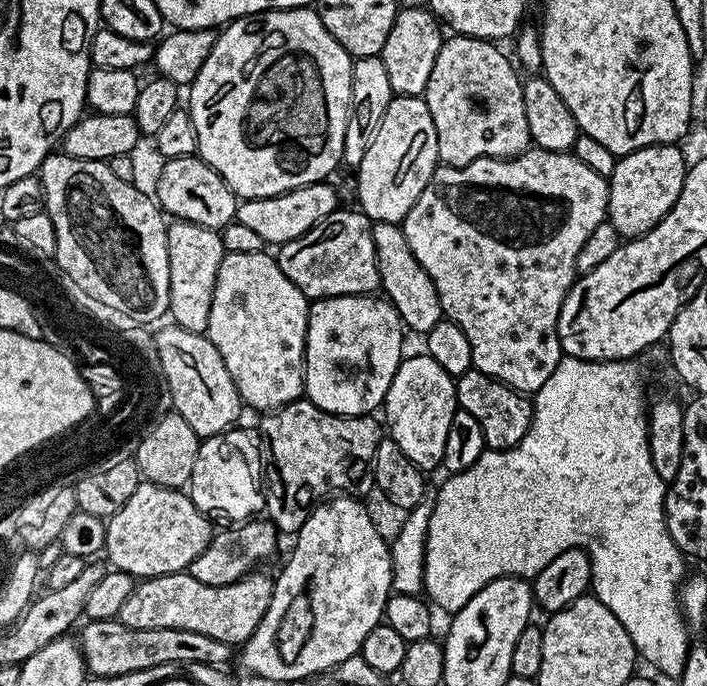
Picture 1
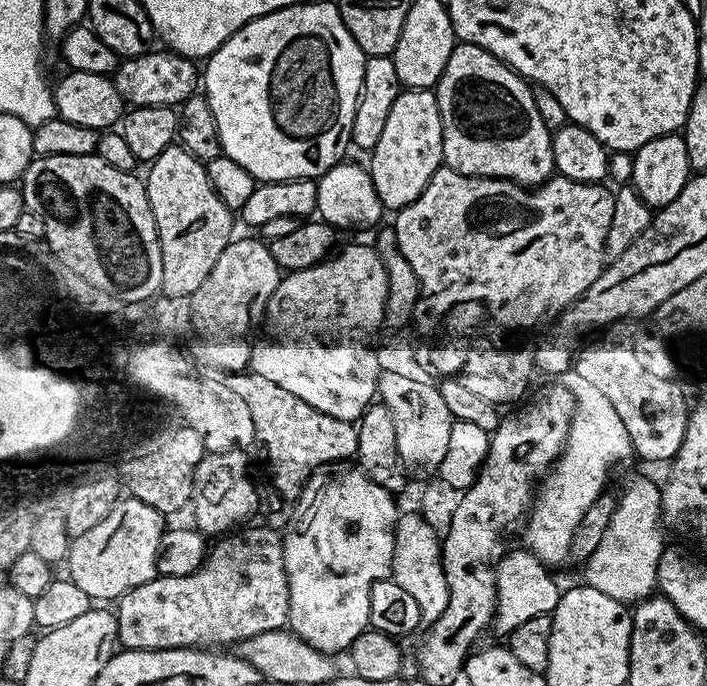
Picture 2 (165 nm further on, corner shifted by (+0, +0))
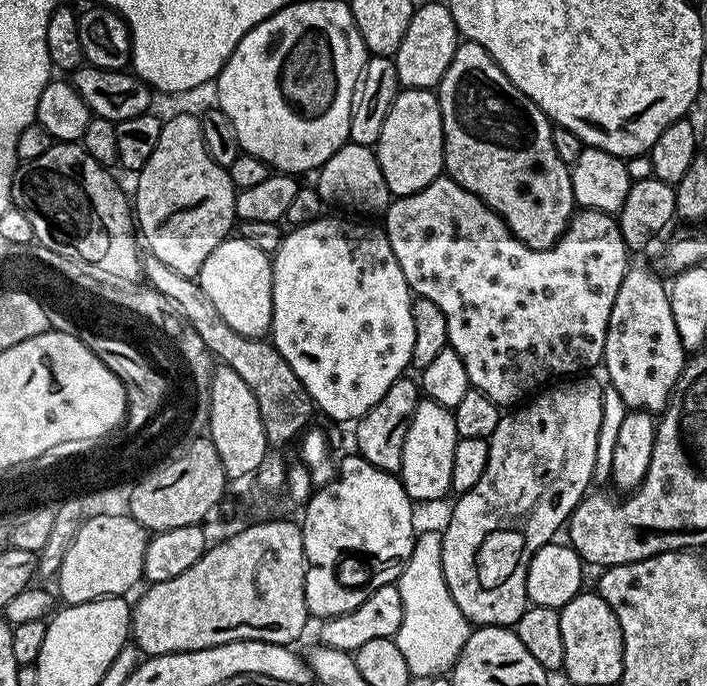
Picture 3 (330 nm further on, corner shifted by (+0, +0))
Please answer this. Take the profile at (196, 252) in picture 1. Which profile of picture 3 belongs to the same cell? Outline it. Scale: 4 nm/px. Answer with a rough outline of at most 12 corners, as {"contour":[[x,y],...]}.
{"contour":[[200,116],[160,125],[134,180],[143,247],[199,277],[238,220]]}

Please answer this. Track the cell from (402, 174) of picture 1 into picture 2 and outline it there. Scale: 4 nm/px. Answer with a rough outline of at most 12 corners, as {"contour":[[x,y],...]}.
{"contour":[[401,90],[370,153],[385,209],[442,166],[435,91]]}

